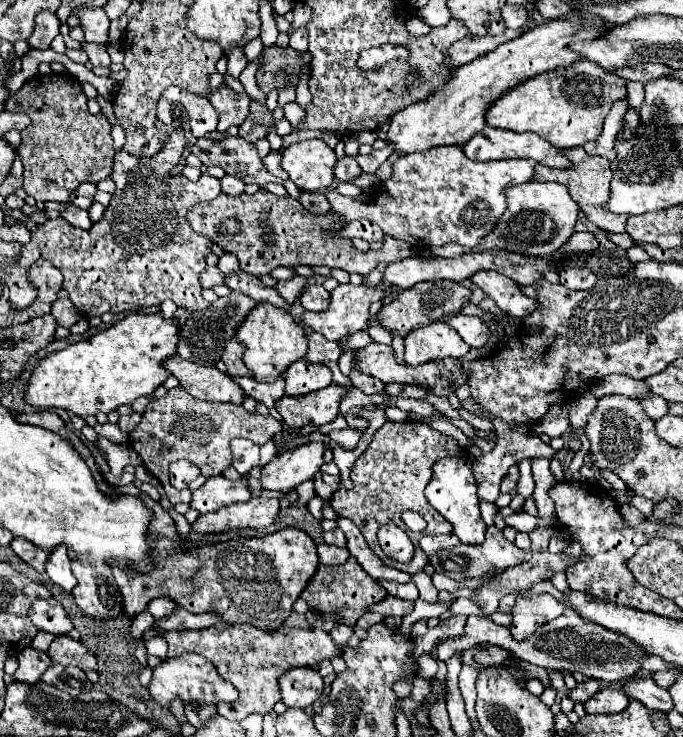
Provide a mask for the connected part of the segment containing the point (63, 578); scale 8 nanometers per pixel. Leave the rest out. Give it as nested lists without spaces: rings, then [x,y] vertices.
[[[56,547],[50,557],[48,557],[48,563],[46,563],[46,573],[48,577],[60,585],[64,591],[72,591],[76,587],[76,577],[72,575],[72,561],[70,557],[66,555],[64,547]]]

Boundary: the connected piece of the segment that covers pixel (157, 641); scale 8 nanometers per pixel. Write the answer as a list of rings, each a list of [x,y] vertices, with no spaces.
[[[154,637],[145,642],[145,647],[148,654],[157,656],[162,660],[167,658],[168,645],[164,638]]]

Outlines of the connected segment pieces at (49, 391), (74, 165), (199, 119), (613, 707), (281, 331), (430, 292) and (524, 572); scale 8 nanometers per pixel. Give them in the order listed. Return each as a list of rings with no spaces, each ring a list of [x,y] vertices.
[[[132,313],[110,329],[72,343],[42,359],[32,371],[26,403],[42,409],[60,407],[80,417],[96,415],[98,411],[110,413],[120,405],[132,405],[138,397],[150,395],[166,381],[168,371],[164,371],[160,363],[176,355],[180,329],[182,327],[174,317],[164,319],[162,313]]]
[[[52,73],[52,75],[36,75],[28,79],[20,91],[16,91],[8,101],[6,109],[12,113],[26,113],[32,123],[22,131],[22,143],[18,145],[18,155],[24,165],[24,185],[22,189],[26,195],[34,197],[40,203],[46,201],[58,201],[64,203],[70,199],[72,191],[76,191],[78,185],[90,181],[98,183],[104,181],[112,173],[112,159],[114,159],[114,147],[112,147],[112,125],[106,121],[104,115],[92,115],[88,111],[88,99],[82,91],[82,85],[76,77],[70,73]]]
[[[168,87],[164,89],[160,101],[158,101],[158,117],[162,123],[168,123],[164,119],[164,109],[170,107],[172,103],[182,103],[182,107],[188,111],[190,117],[190,129],[196,137],[204,137],[208,131],[216,129],[218,123],[218,115],[212,107],[212,103],[208,103],[208,97],[200,97],[200,95],[192,95],[190,91],[184,91],[180,87]]]
[[[600,689],[586,703],[586,713],[618,713],[628,705],[628,697],[620,689]]]
[[[260,301],[248,313],[248,319],[244,319],[244,323],[238,327],[236,335],[246,345],[244,363],[248,369],[252,369],[256,381],[268,381],[268,383],[274,381],[280,373],[286,371],[286,367],[290,363],[302,359],[308,349],[306,333],[302,329],[302,325],[298,325],[288,311],[278,309],[278,307],[270,305],[268,301]]]
[[[428,281],[428,283],[416,283],[410,289],[404,289],[398,299],[394,299],[392,303],[384,305],[380,311],[380,323],[384,329],[388,331],[396,331],[398,335],[406,337],[406,333],[410,329],[414,329],[416,325],[428,325],[432,321],[440,321],[452,313],[458,313],[460,307],[470,301],[470,289],[464,287],[462,283],[456,281]]]
[[[550,551],[534,553],[532,561],[506,569],[494,575],[490,581],[486,581],[480,589],[476,589],[476,597],[472,601],[484,611],[484,615],[492,615],[498,609],[502,597],[506,595],[516,597],[516,591],[528,591],[532,583],[540,583],[540,579],[552,579],[552,575],[558,571],[566,573],[570,567],[574,567],[584,559],[586,555],[572,559],[566,553],[550,553]]]

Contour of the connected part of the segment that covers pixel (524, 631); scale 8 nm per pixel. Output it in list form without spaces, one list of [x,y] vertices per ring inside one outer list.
[[[534,595],[534,597],[518,597],[516,605],[512,607],[514,621],[512,621],[512,637],[516,641],[528,639],[536,627],[556,619],[562,615],[560,603],[552,599],[550,595]]]

